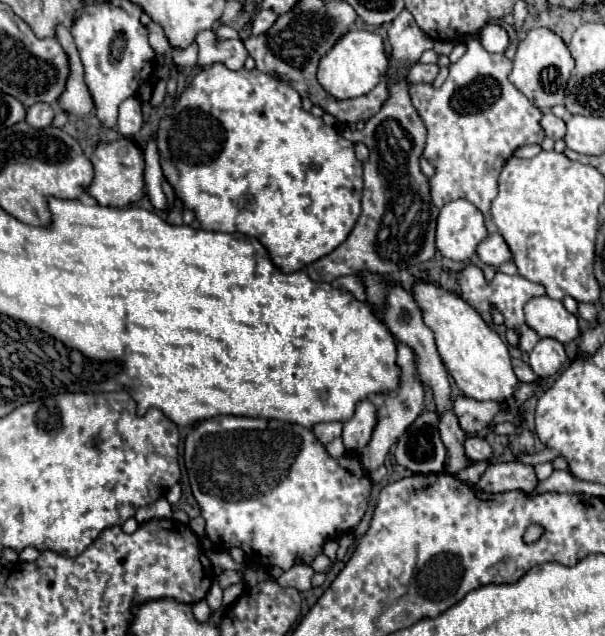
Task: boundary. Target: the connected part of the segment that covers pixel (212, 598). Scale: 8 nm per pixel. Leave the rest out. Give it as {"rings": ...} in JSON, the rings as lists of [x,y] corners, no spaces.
{"rings":[[[216,581],[213,582],[210,589],[208,590],[205,600],[212,609],[213,613],[222,606],[223,590]]]}

